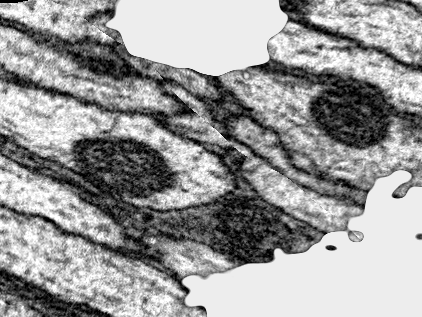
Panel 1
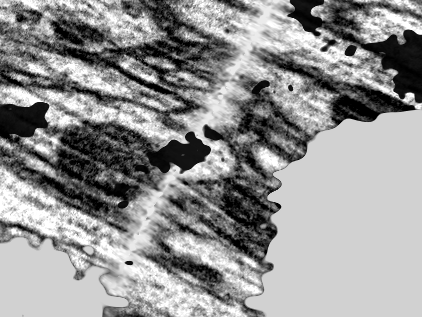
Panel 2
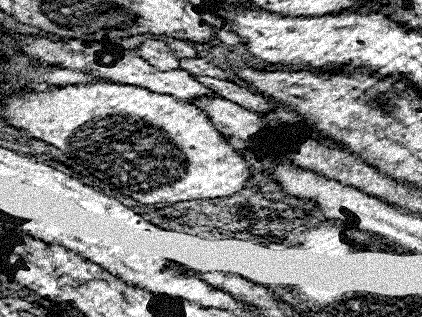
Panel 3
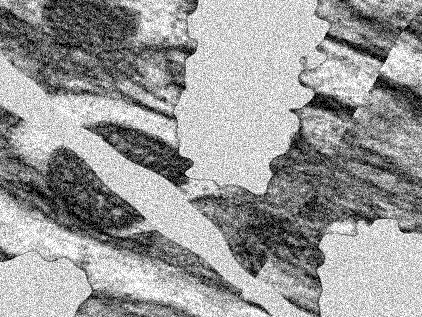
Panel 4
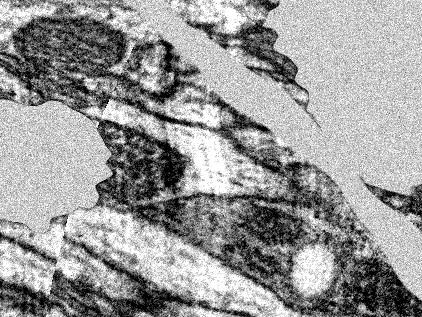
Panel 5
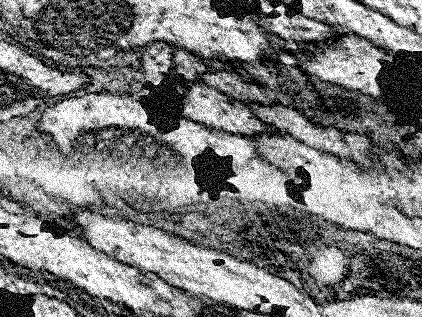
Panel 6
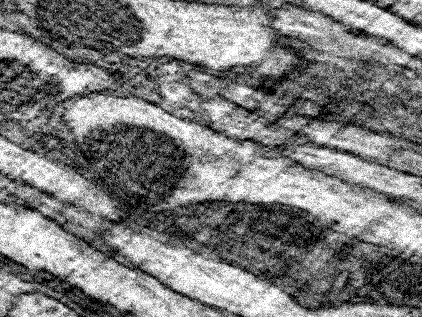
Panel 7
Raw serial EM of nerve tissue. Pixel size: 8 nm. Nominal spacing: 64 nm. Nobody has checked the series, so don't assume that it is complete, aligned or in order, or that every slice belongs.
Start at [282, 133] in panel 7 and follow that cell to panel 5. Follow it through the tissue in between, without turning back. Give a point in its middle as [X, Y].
[183, 104]

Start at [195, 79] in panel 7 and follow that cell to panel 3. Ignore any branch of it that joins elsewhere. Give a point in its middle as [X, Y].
[182, 49]

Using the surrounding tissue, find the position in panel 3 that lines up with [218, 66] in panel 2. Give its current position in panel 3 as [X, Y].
[220, 54]

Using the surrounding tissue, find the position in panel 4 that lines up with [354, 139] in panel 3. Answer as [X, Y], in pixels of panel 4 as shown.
[360, 141]

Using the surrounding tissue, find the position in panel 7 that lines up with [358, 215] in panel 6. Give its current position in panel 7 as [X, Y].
[356, 213]

